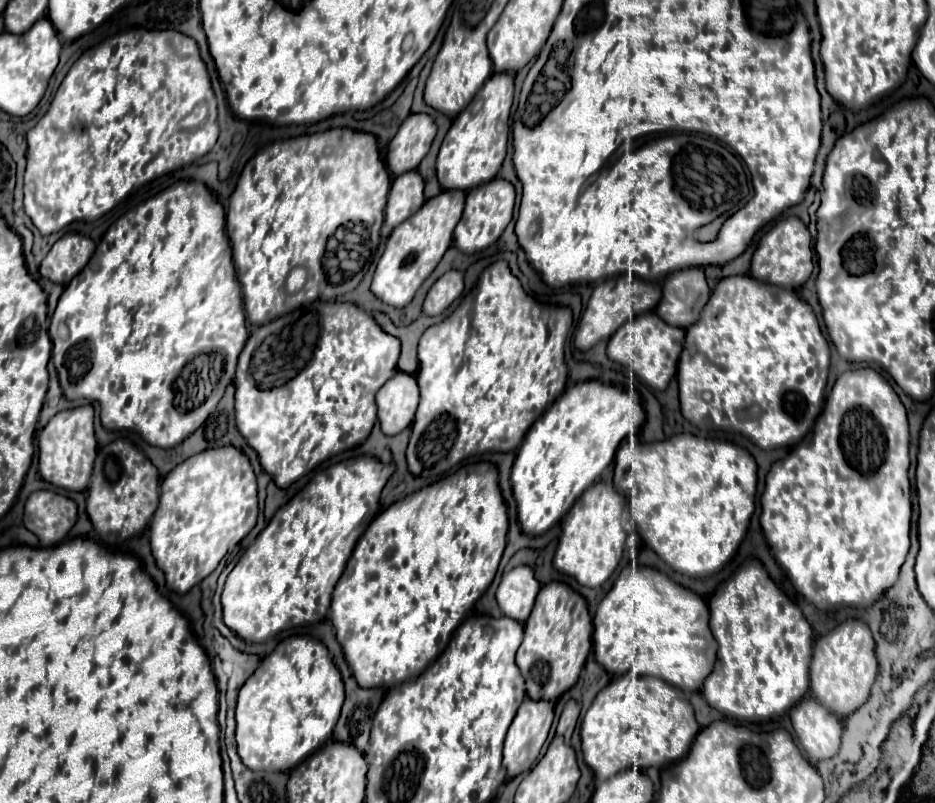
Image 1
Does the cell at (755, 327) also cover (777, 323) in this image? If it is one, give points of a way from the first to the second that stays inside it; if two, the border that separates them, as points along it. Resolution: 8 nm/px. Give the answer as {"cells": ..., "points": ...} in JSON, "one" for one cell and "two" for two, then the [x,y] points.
{"cells":"one","points":[[762,323]]}

